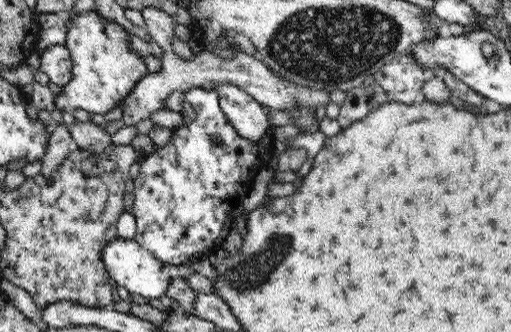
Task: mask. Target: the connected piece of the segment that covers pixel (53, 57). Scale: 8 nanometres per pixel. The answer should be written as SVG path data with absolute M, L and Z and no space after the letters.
M66 45L46 46L40 51L39 69L49 76L51 82L63 87L72 78L72 55Z

